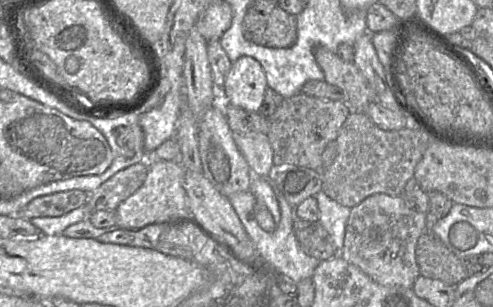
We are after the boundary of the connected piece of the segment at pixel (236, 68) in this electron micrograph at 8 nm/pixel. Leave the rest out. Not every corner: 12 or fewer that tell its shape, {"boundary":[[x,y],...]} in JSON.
{"boundary":[[232,62],[218,100],[259,112],[268,88],[261,63]]}

